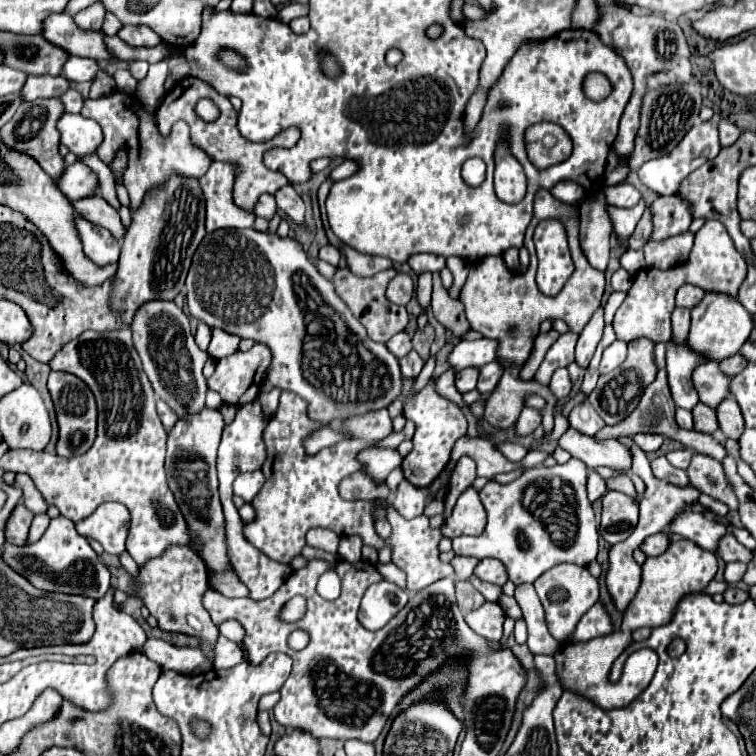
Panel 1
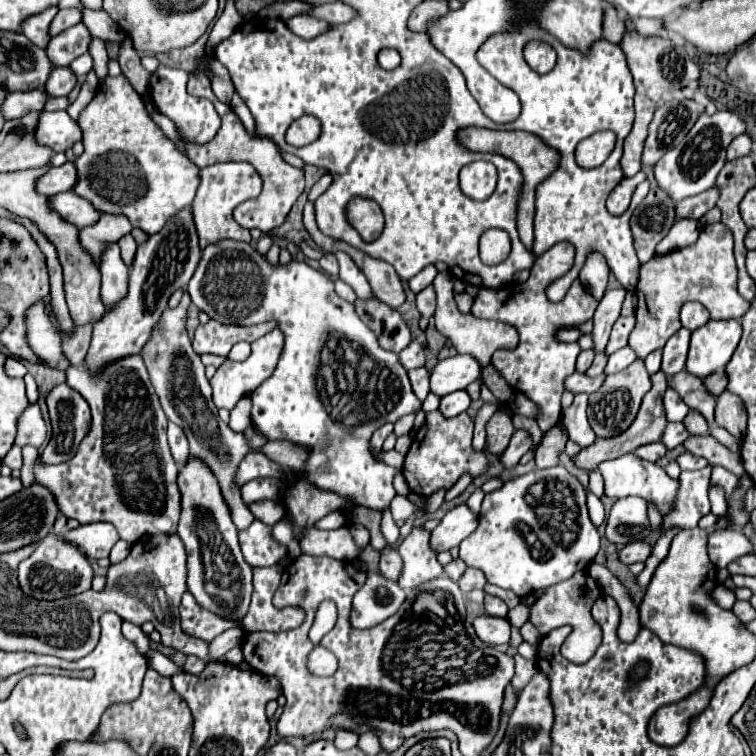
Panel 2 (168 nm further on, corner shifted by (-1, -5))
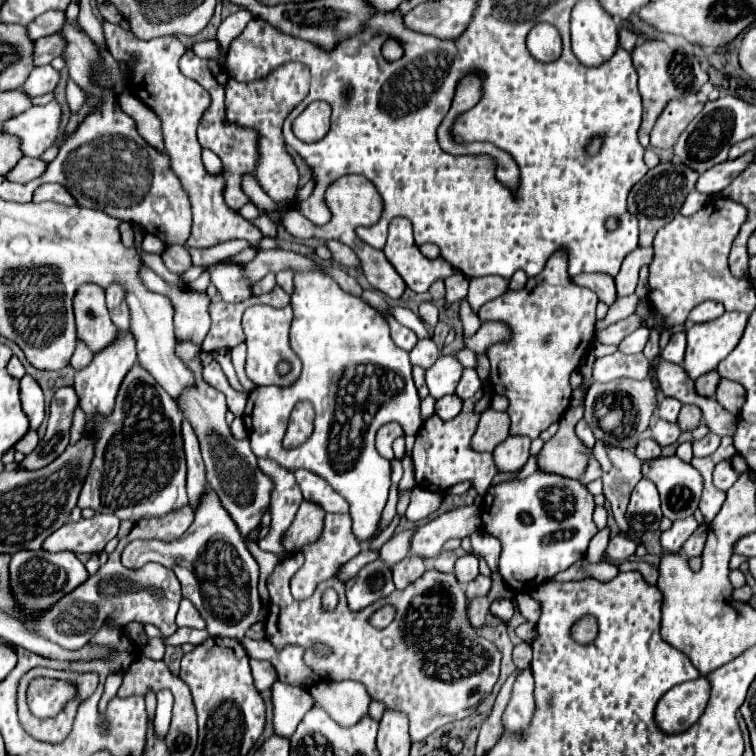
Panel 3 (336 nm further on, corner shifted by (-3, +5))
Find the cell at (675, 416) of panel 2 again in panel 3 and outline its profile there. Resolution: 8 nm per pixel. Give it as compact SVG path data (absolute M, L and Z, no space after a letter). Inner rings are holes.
M662 396L662 398L660 398L660 406L658 406L658 416L660 416L662 420L676 422L680 408L682 408L682 404L680 404L678 400L672 400L670 396Z

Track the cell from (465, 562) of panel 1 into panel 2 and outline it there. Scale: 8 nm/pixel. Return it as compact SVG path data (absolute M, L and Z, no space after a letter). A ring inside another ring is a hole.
M456 558L456 560L452 560L450 564L446 564L444 566L444 574L450 578L450 580L458 580L460 578L460 574L466 570L466 564L460 560L460 558Z

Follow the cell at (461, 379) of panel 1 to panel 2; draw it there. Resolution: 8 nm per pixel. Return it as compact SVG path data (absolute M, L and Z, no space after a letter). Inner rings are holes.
M458 390L454 394L448 394L440 400L440 412L444 418L454 418L462 414L470 406L470 396L466 396L466 390Z

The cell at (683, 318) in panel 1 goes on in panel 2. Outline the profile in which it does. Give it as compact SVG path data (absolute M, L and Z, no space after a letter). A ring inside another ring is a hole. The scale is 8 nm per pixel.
M678 330L664 346L662 356L662 372L664 374L676 374L684 370L686 354L688 354L688 342L690 342L690 330Z

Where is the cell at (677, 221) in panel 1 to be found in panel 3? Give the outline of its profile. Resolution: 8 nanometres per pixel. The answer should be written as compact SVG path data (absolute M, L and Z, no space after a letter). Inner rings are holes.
M748 152L736 160L726 160L724 164L718 164L716 168L706 170L704 174L700 174L696 182L696 190L704 194L720 194L734 180L734 176L738 176L748 166L752 158L754 154Z

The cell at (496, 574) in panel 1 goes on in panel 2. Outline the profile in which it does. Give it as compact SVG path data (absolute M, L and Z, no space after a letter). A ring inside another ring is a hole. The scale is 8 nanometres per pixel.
M466 568L466 572L458 580L458 586L462 592L470 592L474 588L484 588L484 584L486 584L484 574L480 570L474 570L474 568Z

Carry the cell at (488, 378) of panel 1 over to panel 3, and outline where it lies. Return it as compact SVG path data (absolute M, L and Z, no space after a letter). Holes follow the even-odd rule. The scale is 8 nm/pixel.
M466 368L466 370L464 370L464 374L462 374L462 380L458 382L456 394L458 394L462 400L466 400L466 398L474 396L480 388L482 388L482 382L480 382L480 378L478 378L476 370Z

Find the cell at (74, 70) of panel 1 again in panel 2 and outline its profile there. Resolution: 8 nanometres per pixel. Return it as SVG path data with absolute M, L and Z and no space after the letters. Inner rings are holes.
M52 68L44 90L48 96L68 96L74 84L76 84L76 76L70 68L62 68L62 70Z

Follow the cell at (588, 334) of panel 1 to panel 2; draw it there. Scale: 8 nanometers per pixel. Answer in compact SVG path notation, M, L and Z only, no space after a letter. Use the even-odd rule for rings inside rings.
M616 288L616 290L606 290L602 302L596 308L594 314L594 330L592 330L592 338L594 338L594 352L600 352L606 348L612 324L618 320L618 314L622 310L622 302L624 302L626 290L624 288Z

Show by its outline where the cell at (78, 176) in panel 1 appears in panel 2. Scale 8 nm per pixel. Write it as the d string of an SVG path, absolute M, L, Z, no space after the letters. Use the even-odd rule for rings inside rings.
M66 162L60 168L50 168L44 176L40 176L36 180L36 192L38 194L46 194L46 196L54 196L60 192L68 192L70 186L74 186L74 164Z

